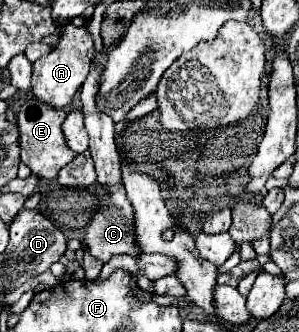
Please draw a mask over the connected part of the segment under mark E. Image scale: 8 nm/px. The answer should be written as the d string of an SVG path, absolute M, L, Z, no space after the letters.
M32 97L26 99L18 113L18 129L20 129L20 147L22 147L22 163L32 169L34 175L40 179L56 179L58 171L66 167L76 153L66 145L64 133L62 133L62 119L66 119L64 109L52 109L46 103L40 103L40 99Z

